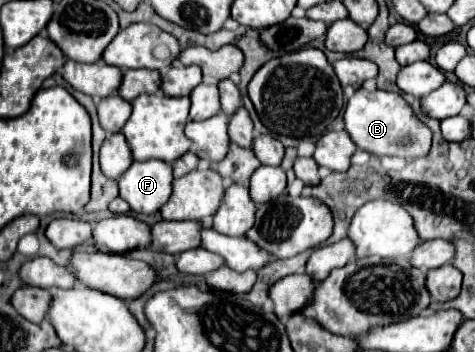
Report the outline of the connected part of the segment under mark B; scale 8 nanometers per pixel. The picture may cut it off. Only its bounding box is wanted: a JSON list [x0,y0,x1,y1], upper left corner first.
[344,88,432,160]

